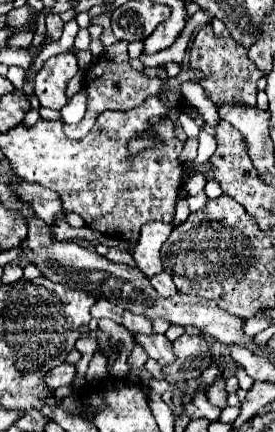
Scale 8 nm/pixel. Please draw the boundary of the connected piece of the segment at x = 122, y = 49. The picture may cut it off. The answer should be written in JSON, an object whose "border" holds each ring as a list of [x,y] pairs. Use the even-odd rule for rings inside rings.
{"border":[[[117,41],[115,45],[105,47],[103,55],[97,57],[89,69],[85,69],[83,91],[87,95],[87,111],[85,111],[85,117],[77,125],[63,125],[67,137],[71,137],[71,139],[85,137],[89,133],[89,129],[95,125],[97,115],[107,109],[127,111],[127,109],[141,105],[145,101],[145,97],[159,93],[163,81],[159,77],[147,77],[143,71],[135,71],[133,67],[129,67],[127,47],[129,47],[127,41]]]}

